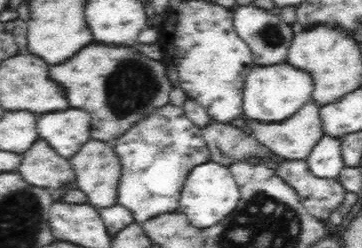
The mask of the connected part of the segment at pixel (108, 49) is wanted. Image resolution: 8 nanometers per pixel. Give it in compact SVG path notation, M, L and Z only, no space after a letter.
M85 46L71 62L51 65L49 78L59 82L69 98L71 108L83 108L91 114L91 138L114 140L135 122L147 118L156 107L169 103L173 85L167 78L167 66L133 49L133 46Z

